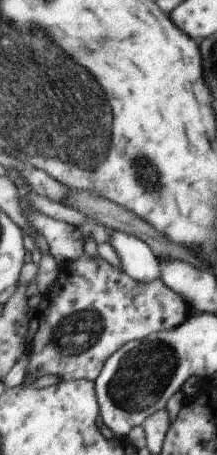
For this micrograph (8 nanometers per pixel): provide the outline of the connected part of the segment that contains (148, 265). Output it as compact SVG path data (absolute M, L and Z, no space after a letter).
M114 230L109 241L121 261L121 270L132 279L151 284L162 279L160 261L147 243L123 231Z

